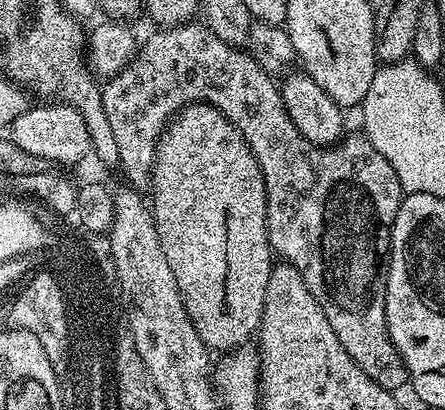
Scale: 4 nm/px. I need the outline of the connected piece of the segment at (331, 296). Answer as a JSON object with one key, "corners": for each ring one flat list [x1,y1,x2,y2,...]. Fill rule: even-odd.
{"corners":[[201,22,165,26,154,36,141,40,126,64,109,76,101,88,103,114,107,114,107,126,111,128,115,146,119,148,120,167,125,167,125,176,130,180,126,181,137,190,141,190,144,184,146,187,158,134,186,104,209,104,217,108,231,121,257,159,265,183,265,229,270,249,276,255,278,252,282,261,297,268,307,290,311,290,311,298,319,302,319,310,323,310,327,322,331,322,335,338,339,338,343,350,347,350,359,370,363,370,363,374,367,374,367,378,374,380,380,388,405,388,405,364,392,344,385,324,385,295,381,285,383,260,377,257,377,251,380,248,382,251,389,243,393,219,403,199,399,178,364,134,342,135,332,146,312,144,303,138,281,105,278,85,272,82,271,76,256,64,247,51,220,41]]}

